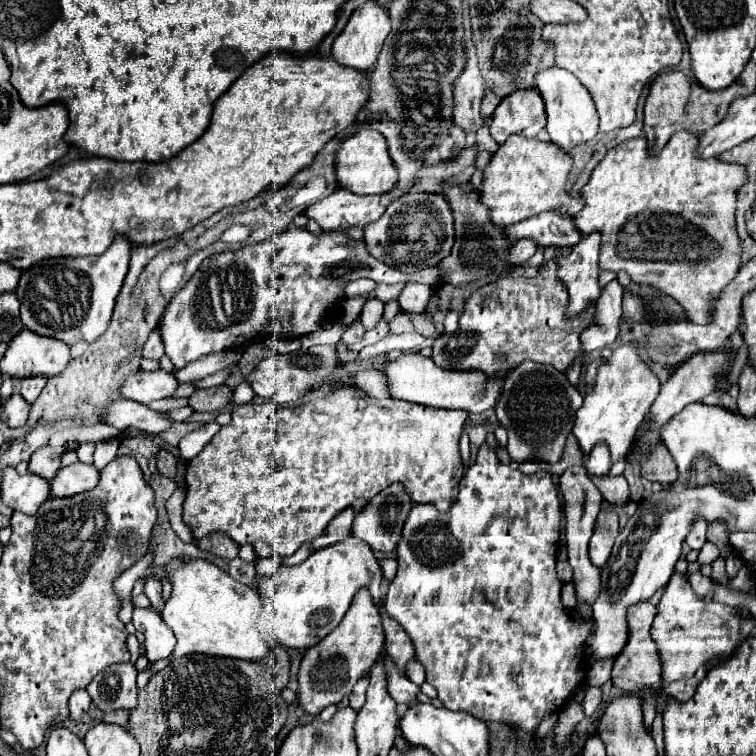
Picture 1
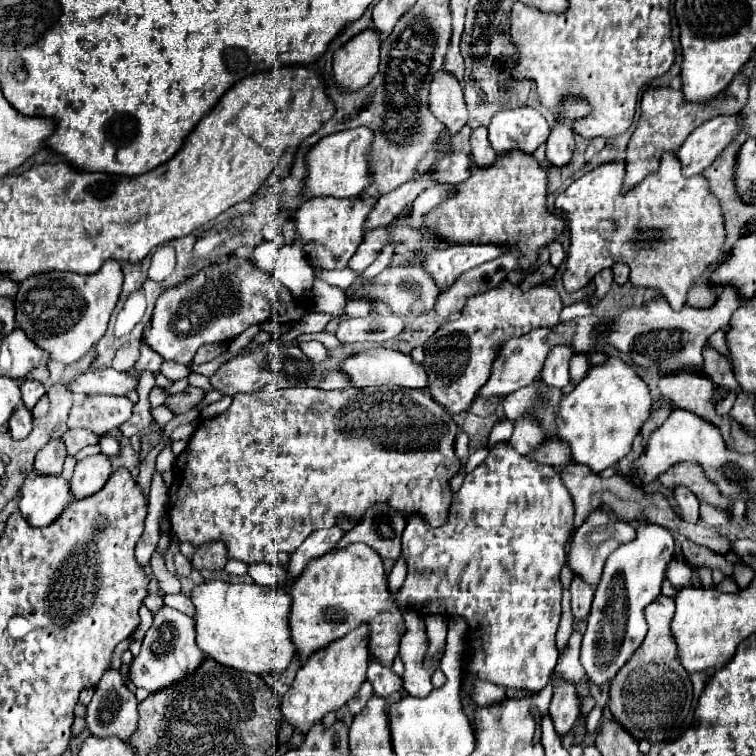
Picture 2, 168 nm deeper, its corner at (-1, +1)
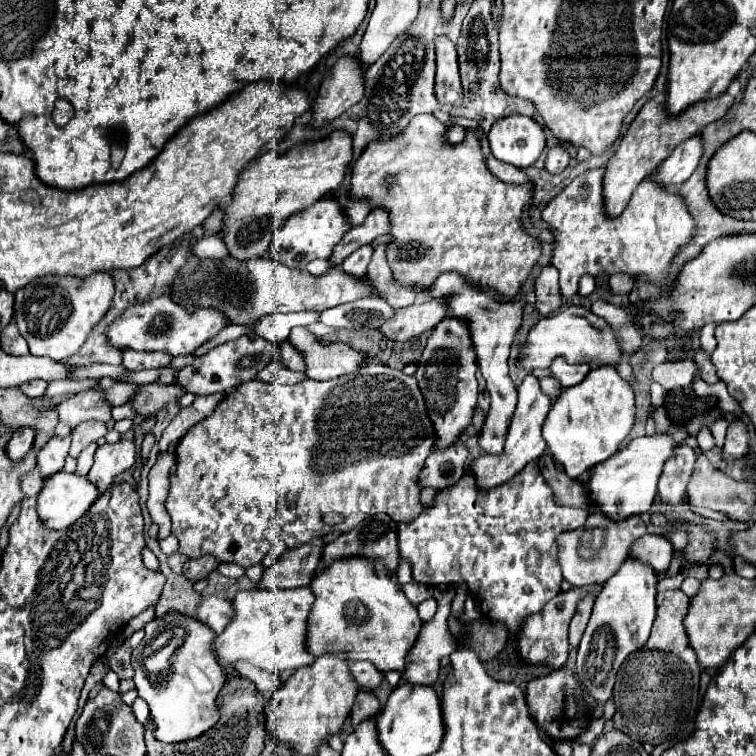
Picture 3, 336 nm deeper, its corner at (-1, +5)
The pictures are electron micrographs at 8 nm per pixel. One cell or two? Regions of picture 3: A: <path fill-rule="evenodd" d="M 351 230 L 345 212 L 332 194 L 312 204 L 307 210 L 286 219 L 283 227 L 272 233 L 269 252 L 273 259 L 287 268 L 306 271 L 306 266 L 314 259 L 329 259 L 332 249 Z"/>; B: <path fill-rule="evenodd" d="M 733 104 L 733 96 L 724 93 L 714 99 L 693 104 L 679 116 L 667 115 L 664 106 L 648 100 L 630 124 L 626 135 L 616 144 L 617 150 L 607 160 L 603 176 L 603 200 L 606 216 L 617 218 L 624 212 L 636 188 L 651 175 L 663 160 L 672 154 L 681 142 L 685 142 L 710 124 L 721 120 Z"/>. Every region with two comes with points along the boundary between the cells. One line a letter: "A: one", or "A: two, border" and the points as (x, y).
A: one
B: one

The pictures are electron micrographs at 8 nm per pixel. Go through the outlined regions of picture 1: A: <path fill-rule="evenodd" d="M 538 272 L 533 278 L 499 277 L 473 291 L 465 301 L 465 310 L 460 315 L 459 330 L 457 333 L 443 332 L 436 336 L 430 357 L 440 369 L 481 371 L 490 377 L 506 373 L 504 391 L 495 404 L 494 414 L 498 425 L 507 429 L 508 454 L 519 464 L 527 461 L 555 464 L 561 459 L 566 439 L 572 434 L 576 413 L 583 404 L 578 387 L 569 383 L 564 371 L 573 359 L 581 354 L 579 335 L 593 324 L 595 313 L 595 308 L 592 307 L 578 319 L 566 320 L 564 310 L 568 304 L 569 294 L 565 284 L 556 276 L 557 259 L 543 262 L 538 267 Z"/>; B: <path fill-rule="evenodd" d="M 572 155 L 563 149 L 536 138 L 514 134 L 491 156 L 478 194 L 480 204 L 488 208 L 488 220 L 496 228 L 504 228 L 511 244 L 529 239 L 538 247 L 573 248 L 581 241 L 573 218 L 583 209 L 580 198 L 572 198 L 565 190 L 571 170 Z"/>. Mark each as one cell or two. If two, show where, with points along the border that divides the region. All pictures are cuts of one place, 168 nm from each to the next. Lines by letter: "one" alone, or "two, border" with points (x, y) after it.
A: two, border (563, 372), (547, 364), (527, 359), (506, 373)
B: two, border (572, 218), (555, 211), (543, 211), (538, 215), (510, 224), (505, 229)

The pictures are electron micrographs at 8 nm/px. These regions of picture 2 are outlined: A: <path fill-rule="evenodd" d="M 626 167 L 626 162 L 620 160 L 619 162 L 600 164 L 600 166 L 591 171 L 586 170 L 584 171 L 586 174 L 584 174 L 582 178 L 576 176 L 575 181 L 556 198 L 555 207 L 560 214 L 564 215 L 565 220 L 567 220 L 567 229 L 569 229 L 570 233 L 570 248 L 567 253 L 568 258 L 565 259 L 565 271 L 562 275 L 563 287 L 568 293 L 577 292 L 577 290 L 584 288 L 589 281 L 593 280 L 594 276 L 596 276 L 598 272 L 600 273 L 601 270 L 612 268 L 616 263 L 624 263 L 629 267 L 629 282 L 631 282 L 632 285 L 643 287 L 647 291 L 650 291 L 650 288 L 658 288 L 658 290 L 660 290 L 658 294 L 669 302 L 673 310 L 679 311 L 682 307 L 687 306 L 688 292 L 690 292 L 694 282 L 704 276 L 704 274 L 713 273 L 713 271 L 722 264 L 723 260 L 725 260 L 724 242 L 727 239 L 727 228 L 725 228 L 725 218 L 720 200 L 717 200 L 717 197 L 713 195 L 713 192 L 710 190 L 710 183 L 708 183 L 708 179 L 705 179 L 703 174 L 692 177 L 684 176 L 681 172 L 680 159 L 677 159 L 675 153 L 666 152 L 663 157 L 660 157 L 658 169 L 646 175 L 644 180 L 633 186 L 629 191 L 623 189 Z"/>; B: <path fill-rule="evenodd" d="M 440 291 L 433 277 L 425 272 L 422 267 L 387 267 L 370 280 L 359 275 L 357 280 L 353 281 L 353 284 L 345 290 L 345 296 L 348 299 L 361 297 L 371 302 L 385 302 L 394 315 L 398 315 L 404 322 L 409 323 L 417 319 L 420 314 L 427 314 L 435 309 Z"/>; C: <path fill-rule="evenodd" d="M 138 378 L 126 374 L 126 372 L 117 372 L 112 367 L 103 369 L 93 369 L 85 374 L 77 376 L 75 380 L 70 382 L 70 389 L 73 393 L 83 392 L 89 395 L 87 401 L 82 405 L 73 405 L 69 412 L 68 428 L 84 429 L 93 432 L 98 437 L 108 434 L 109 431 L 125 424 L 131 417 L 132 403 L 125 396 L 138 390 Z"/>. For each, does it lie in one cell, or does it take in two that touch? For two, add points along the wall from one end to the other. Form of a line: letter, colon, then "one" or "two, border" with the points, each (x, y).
A: one
B: one
C: two, border (89, 395), (103, 393), (124, 396)

